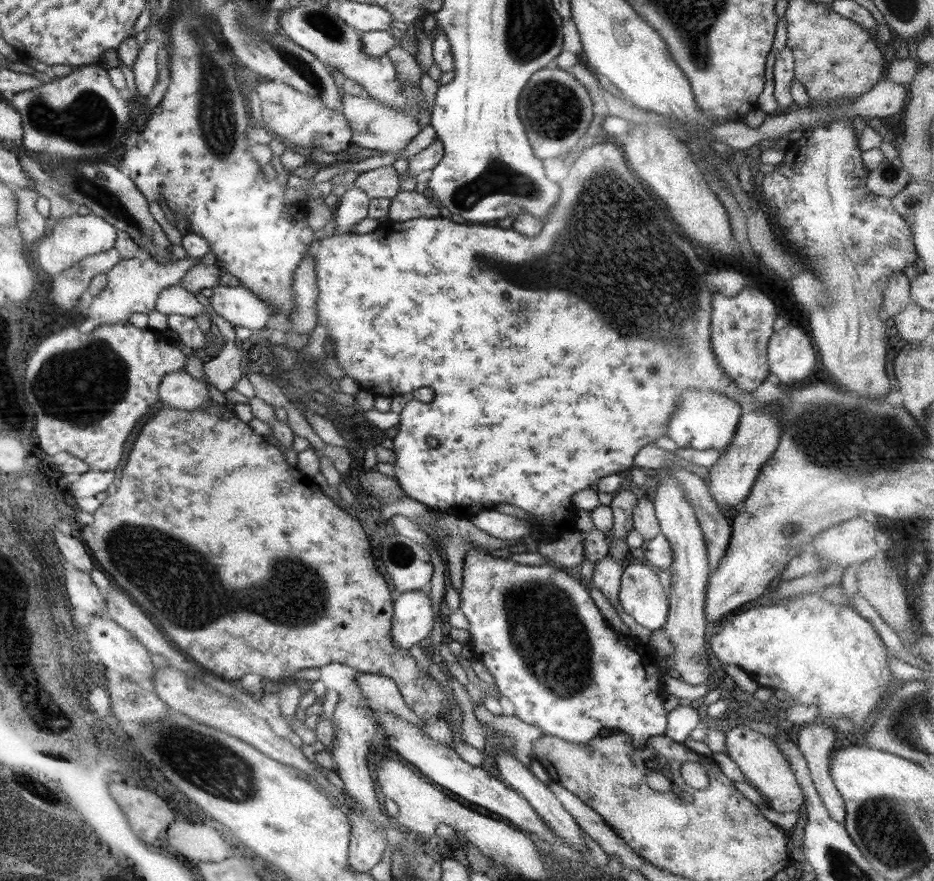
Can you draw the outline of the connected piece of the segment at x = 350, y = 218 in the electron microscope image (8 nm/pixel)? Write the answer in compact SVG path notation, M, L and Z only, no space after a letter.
M347 186L339 190L338 202L334 206L335 233L351 233L351 227L367 216L369 197L359 187Z

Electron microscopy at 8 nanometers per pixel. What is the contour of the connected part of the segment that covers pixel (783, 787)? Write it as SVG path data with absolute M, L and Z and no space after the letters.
M745 724L735 725L724 731L726 755L737 764L744 780L755 788L762 797L764 805L778 813L795 812L803 804L801 787L792 771L785 763L783 753L777 745L761 733L752 730Z

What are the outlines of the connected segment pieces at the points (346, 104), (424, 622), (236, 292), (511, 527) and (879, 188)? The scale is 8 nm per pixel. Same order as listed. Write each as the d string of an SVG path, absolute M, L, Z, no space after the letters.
M342 90L339 93L341 93L339 112L343 114L347 126L351 128L351 145L367 148L368 150L377 150L382 155L395 155L401 149L405 149L420 129L415 118L409 113L393 110L393 108L389 108L389 106L369 98L369 96L359 98L359 96L351 96L351 94Z
M427 589L400 593L393 601L390 638L401 650L408 650L419 640L429 637L433 621Z
M215 286L212 296L207 300L215 313L227 320L233 328L243 326L255 335L257 332L262 334L267 318L274 314L269 303L245 286Z
M494 508L479 512L469 522L484 534L499 540L518 541L521 536L530 534L530 527L526 520L517 520L517 518L499 514Z
M899 157L883 159L875 169L868 171L866 187L874 194L892 199L910 180Z

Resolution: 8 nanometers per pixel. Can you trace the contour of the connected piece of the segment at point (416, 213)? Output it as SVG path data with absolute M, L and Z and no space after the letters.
M398 191L389 203L389 219L405 222L414 218L439 217L437 207L431 205L427 197L417 191Z

